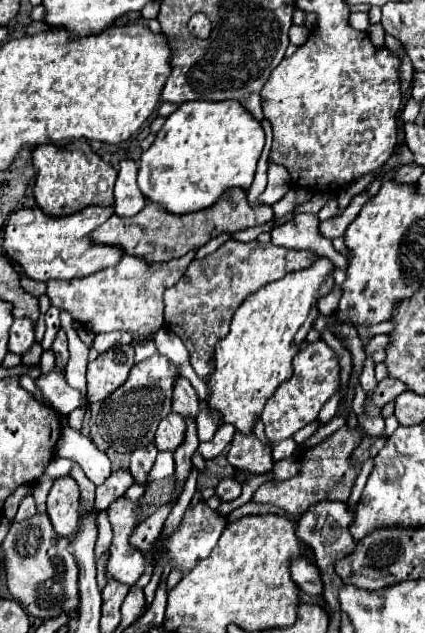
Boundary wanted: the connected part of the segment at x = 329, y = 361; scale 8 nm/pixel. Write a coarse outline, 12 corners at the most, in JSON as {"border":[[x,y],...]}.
{"border":[[324,341],[292,359],[294,375],[262,411],[266,437],[290,439],[340,387]]}

